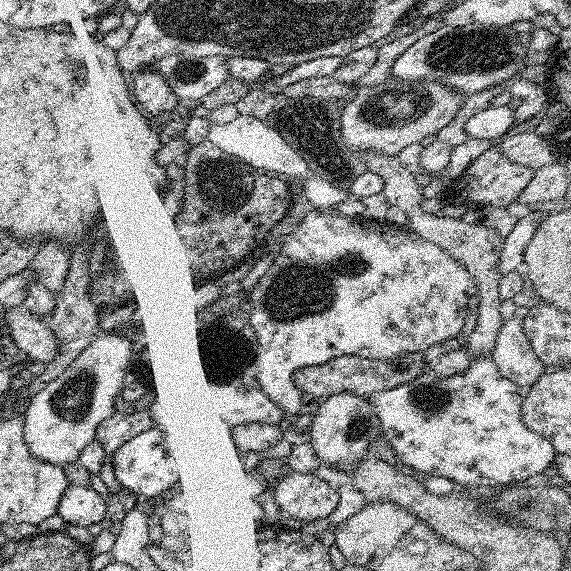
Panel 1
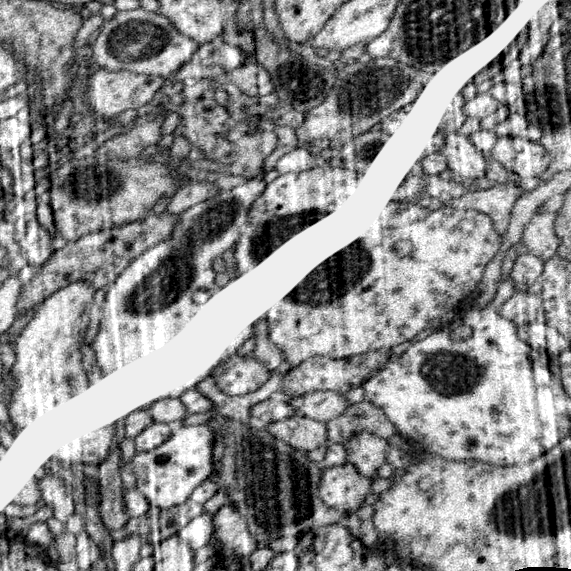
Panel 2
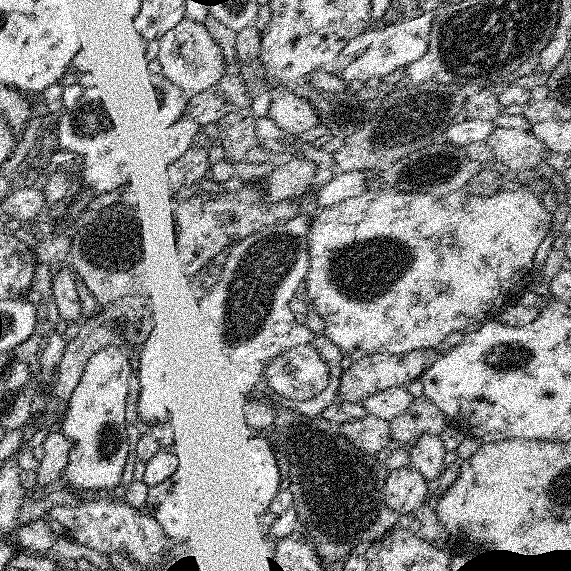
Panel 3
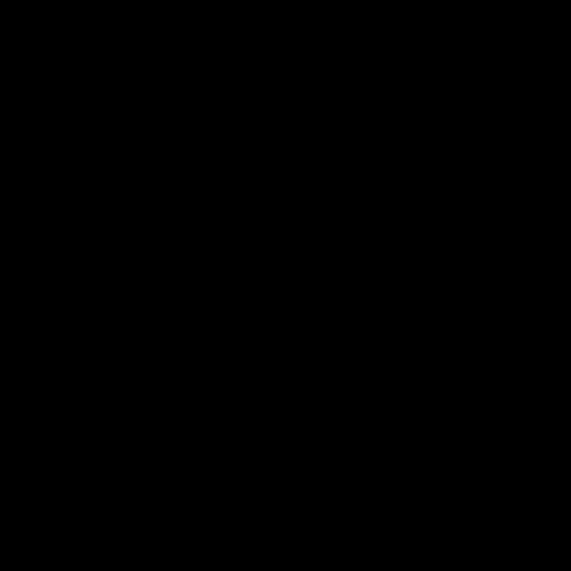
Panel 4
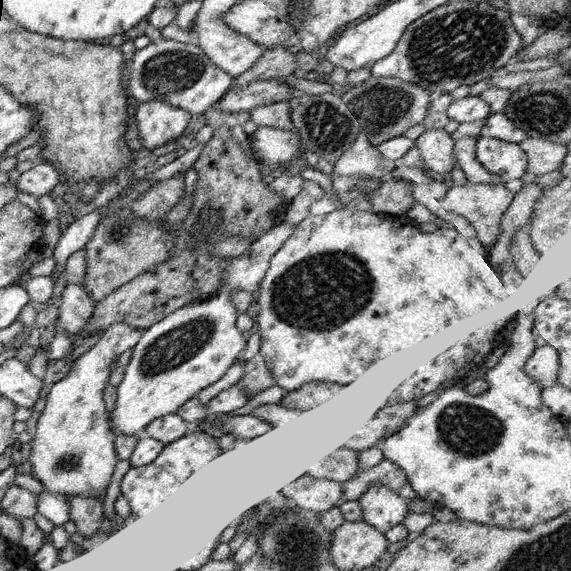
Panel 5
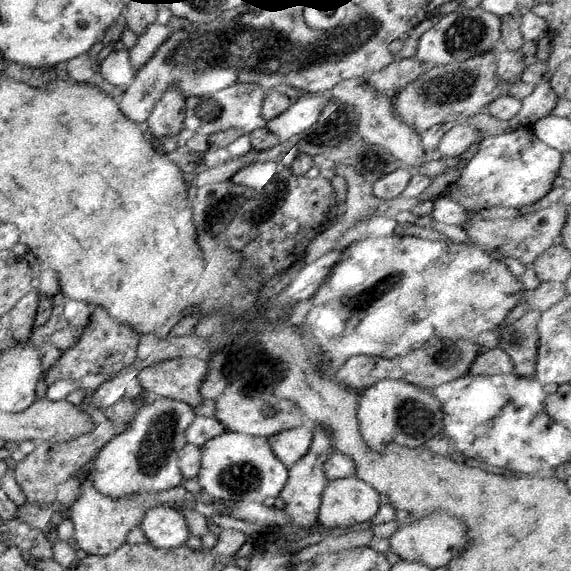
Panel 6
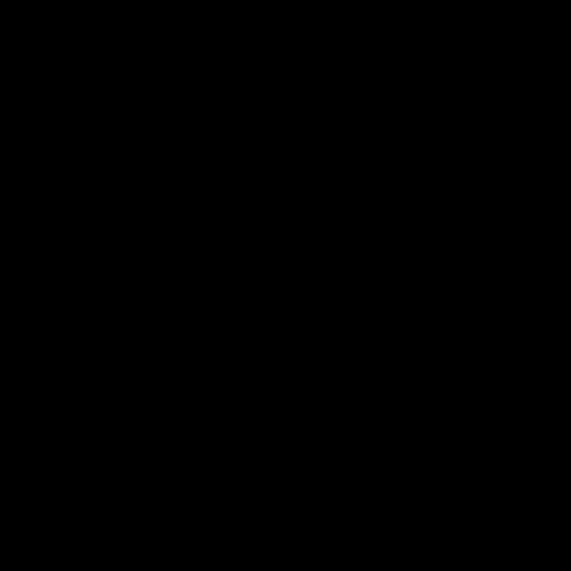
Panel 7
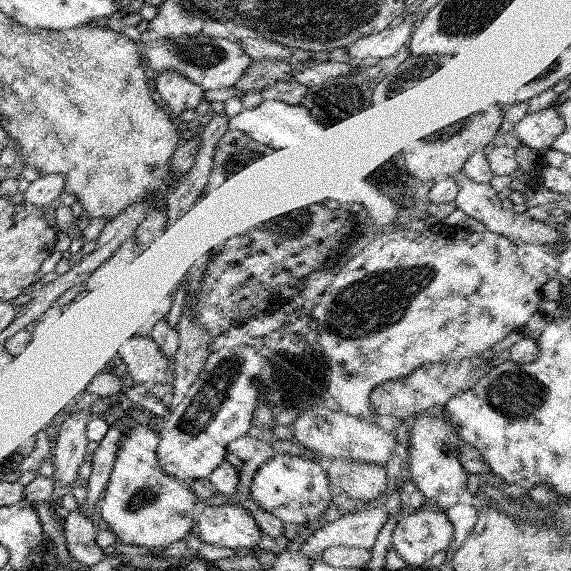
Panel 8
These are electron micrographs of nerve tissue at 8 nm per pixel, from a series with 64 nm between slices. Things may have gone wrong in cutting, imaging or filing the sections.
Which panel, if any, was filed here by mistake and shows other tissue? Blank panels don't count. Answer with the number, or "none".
none

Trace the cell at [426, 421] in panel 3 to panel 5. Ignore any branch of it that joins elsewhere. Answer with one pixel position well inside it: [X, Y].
[388, 474]

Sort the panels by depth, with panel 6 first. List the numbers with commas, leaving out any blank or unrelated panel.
6, 1, 8, 5, 2, 3

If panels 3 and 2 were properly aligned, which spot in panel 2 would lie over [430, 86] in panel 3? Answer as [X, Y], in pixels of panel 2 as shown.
[382, 69]

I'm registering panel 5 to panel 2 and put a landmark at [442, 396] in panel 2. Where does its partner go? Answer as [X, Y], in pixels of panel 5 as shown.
[456, 455]

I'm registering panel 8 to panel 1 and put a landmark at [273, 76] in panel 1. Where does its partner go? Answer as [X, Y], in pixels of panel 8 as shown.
[313, 62]

